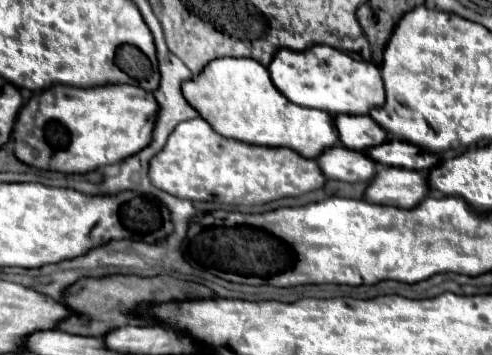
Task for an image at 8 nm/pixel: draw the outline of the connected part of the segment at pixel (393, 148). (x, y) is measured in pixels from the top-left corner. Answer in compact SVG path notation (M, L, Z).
M389 140L375 148L371 148L369 158L383 166L397 166L407 170L429 170L439 162L439 156L431 156L429 152L419 152L419 148L411 148L411 144L403 144L401 140Z

